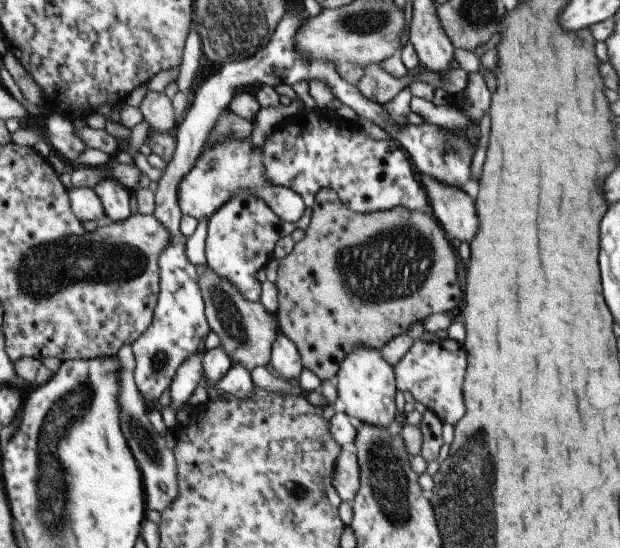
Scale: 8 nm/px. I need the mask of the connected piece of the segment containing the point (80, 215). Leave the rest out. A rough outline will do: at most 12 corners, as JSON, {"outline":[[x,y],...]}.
{"outline":[[91,187],[67,190],[71,212],[79,222],[102,225],[111,220]]}

